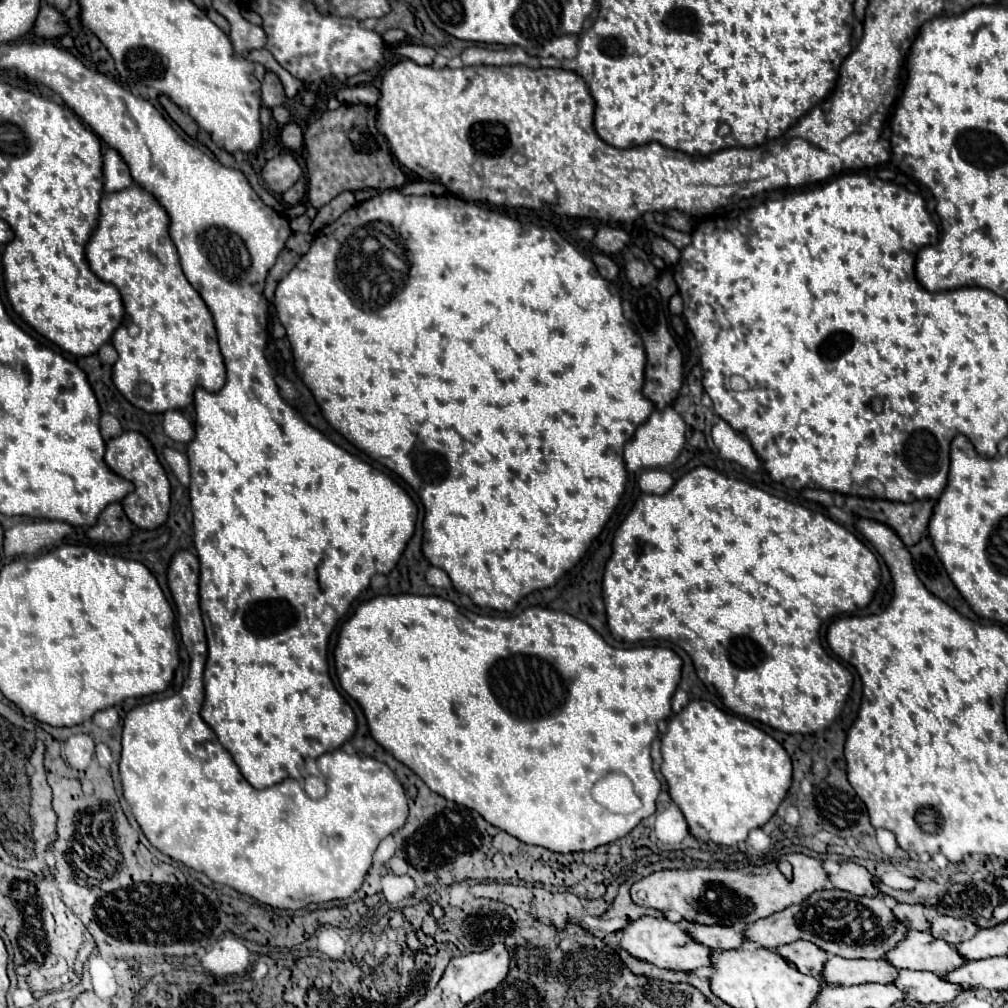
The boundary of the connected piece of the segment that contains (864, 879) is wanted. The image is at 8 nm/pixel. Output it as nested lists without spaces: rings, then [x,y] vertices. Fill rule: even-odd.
[[[841,862],[841,870],[837,874],[829,874],[829,882],[837,890],[845,890],[857,896],[879,896],[879,892],[873,886],[873,876],[855,862]]]

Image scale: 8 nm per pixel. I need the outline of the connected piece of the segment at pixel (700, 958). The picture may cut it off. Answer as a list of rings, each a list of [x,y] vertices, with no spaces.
[[[637,918],[631,920],[623,930],[621,930],[621,940],[619,946],[629,952],[633,958],[649,962],[657,968],[665,970],[683,970],[691,972],[701,966],[709,966],[709,948],[703,944],[697,944],[695,940],[689,940],[683,930],[677,928],[677,924],[665,920],[665,918]]]

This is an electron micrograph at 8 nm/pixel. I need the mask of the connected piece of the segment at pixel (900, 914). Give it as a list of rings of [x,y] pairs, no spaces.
[[[897,904],[893,908],[893,916],[905,928],[919,930],[919,932],[927,932],[929,930],[929,922],[927,922],[927,918],[923,914],[923,908],[919,904]]]

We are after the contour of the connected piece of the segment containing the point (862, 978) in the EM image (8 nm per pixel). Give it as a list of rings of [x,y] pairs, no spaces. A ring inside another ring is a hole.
[[[829,956],[821,978],[827,986],[853,986],[865,982],[887,984],[897,976],[895,968],[889,968],[885,960],[845,960],[841,956]]]

